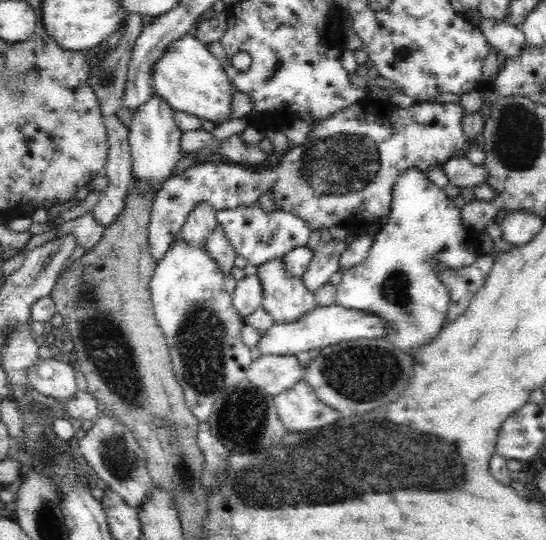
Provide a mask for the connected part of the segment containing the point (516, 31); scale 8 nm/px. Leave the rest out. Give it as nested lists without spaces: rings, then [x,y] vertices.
[[[482,17],[477,27],[484,34],[490,48],[495,48],[507,58],[516,57],[525,46],[526,37],[519,27],[509,25],[505,21]]]

